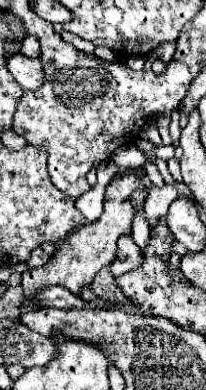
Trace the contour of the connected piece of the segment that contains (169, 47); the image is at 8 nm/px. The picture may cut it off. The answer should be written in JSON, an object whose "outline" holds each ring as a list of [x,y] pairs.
{"outline":[[[164,43],[164,45],[160,45],[160,47],[156,47],[154,49],[154,53],[150,55],[150,59],[154,61],[154,59],[162,59],[164,63],[166,61],[170,61],[172,59],[172,55],[174,55],[174,49],[176,49],[176,43]]]}

